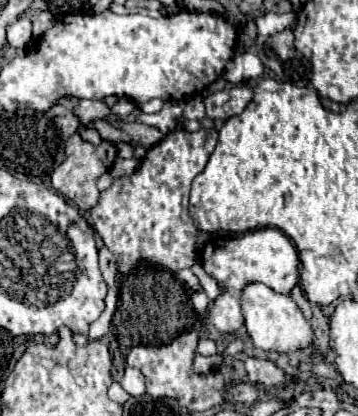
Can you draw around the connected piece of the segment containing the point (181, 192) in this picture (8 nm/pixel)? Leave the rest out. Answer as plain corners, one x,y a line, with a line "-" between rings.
201,127
195,133
185,129
173,129
147,151
147,155
141,159
141,165
135,169
133,175
115,179
113,185
99,195
97,205
91,207
89,211
91,225
99,233
103,245
115,255
117,271
121,275
131,273
139,265
157,265
171,271
173,275
179,273
181,269
193,267
197,227
193,225
193,219
189,215
189,191
191,191
191,181
195,179
195,175
199,175
205,169
215,145
217,145
215,129

